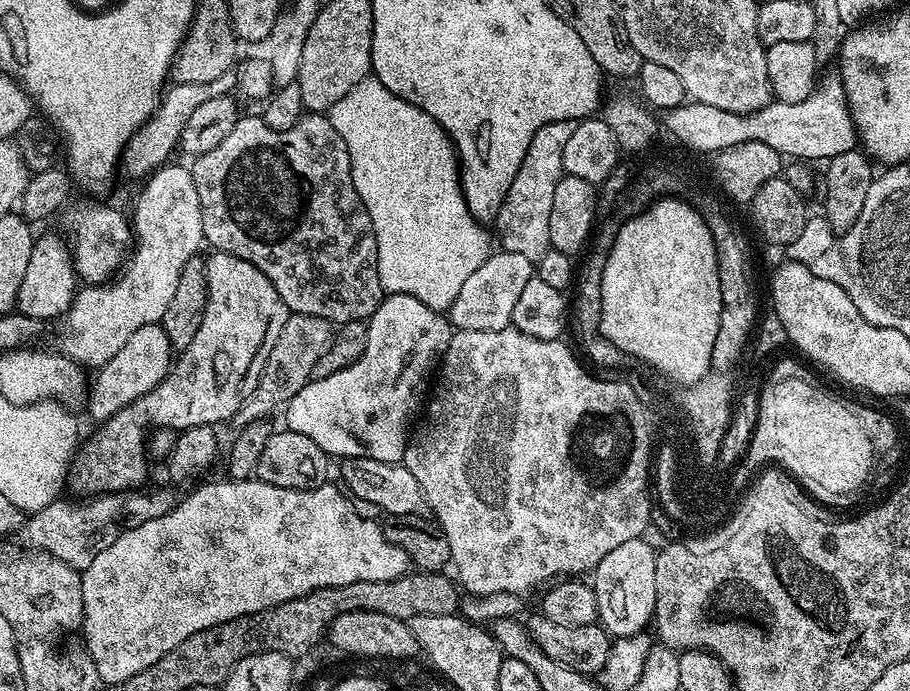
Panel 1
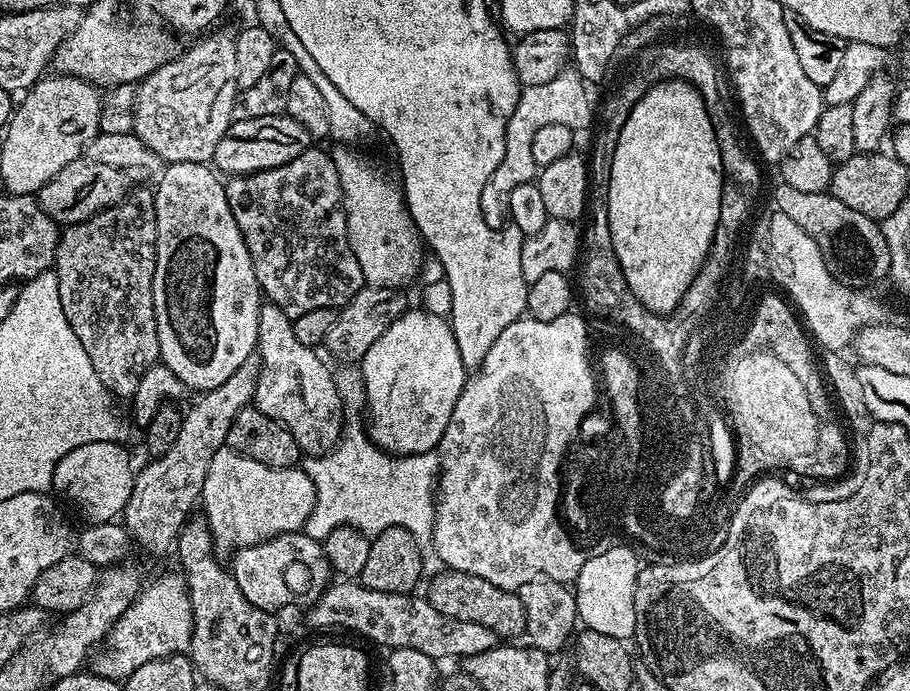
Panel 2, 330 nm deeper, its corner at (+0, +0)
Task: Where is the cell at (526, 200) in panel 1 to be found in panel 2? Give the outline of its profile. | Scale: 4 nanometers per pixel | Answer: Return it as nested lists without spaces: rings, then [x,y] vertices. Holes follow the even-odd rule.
[[[565,70],[558,78],[550,78],[550,82],[542,82],[542,86],[524,88],[518,98],[518,106],[514,106],[514,114],[510,114],[510,122],[506,126],[506,154],[502,154],[502,162],[498,162],[498,170],[490,174],[486,186],[482,186],[482,218],[486,218],[486,226],[503,228],[509,223],[508,207],[510,193],[517,186],[531,184],[537,179],[538,169],[534,162],[534,154],[530,151],[530,142],[534,142],[534,134],[542,130],[542,126],[561,124],[573,130],[591,129],[594,124],[594,104],[588,97],[589,85],[580,73]]]

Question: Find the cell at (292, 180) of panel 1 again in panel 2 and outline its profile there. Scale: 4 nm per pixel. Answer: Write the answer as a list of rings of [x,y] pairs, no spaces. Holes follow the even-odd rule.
[[[310,146],[294,162],[286,162],[286,166],[274,166],[274,170],[262,170],[249,176],[234,176],[225,183],[226,198],[230,202],[230,214],[234,214],[234,222],[238,222],[238,230],[246,242],[246,250],[252,259],[254,274],[260,283],[260,291],[266,297],[267,303],[278,306],[282,314],[293,318],[306,314],[310,310],[322,310],[323,308],[341,309],[345,304],[358,294],[360,288],[365,287],[362,266],[358,266],[358,258],[354,258],[354,250],[350,250],[350,238],[346,230],[346,214],[344,213],[344,191],[340,185],[340,175],[336,169],[331,155],[327,151]]]

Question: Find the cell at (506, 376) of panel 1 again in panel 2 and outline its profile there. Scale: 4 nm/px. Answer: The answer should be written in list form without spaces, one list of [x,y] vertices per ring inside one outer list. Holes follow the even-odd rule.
[[[575,311],[562,314],[562,318],[554,318],[554,322],[538,322],[531,318],[521,318],[510,322],[494,346],[490,346],[486,358],[482,358],[480,367],[469,375],[464,384],[462,394],[454,406],[454,414],[450,414],[450,422],[446,426],[446,434],[442,434],[438,455],[440,457],[440,470],[438,473],[438,491],[435,493],[436,517],[432,527],[430,543],[433,544],[437,556],[451,571],[459,571],[474,574],[475,577],[485,578],[494,586],[502,589],[510,589],[518,592],[528,582],[536,579],[554,580],[560,583],[573,583],[586,564],[584,556],[572,548],[572,544],[564,541],[564,532],[556,528],[556,520],[552,517],[552,500],[556,500],[556,460],[560,459],[561,449],[568,437],[572,435],[572,429],[576,422],[584,414],[584,408],[588,408],[592,400],[592,381],[589,379],[588,369],[584,368],[584,354],[590,347],[588,341],[588,328],[584,320],[576,316]]]

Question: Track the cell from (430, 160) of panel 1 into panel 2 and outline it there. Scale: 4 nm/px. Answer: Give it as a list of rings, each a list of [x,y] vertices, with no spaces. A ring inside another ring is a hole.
[[[336,146],[336,149],[331,149],[330,155],[336,163],[344,191],[350,250],[354,250],[358,266],[362,266],[365,285],[407,289],[407,284],[420,272],[420,259],[425,249],[405,205],[401,185],[393,177],[392,181],[382,169],[375,168],[366,157],[359,156],[351,147]]]

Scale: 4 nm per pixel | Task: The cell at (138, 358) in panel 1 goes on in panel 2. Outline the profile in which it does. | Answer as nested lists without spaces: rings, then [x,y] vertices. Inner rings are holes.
[[[92,442],[64,455],[54,470],[53,491],[82,509],[90,524],[115,521],[129,501],[135,480],[129,454],[121,443]]]

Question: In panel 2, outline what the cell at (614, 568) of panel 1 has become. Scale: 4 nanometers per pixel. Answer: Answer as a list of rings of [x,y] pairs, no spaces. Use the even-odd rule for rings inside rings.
[[[618,542],[613,548],[606,550],[606,554],[598,554],[598,558],[590,558],[590,562],[582,566],[581,572],[574,581],[574,591],[576,615],[584,628],[598,630],[598,634],[610,634],[610,638],[628,642],[636,635],[634,590],[642,560],[626,545],[628,544]]]

